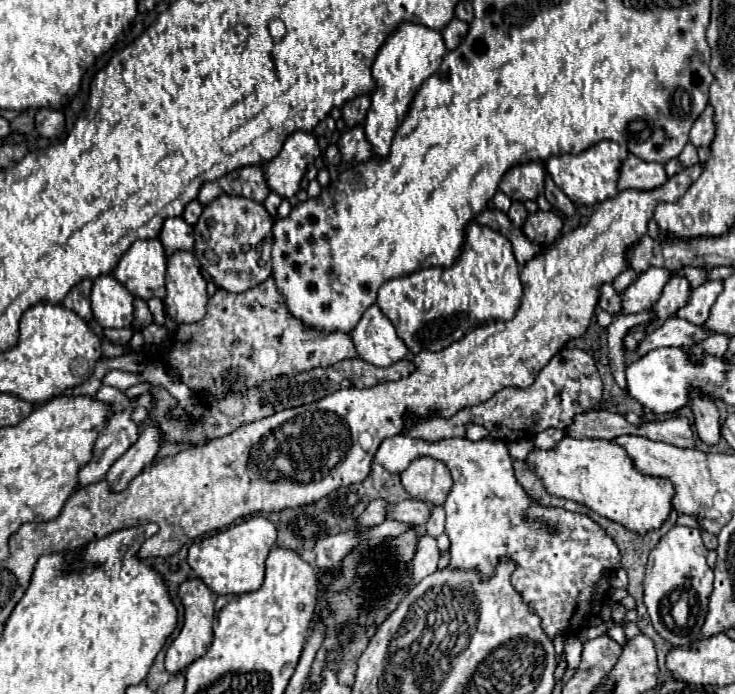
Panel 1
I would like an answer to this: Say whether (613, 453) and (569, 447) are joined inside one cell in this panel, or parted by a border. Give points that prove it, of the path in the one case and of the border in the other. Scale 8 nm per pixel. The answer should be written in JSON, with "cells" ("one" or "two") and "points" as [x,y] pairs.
{"cells":"one","points":[[591,453]]}

